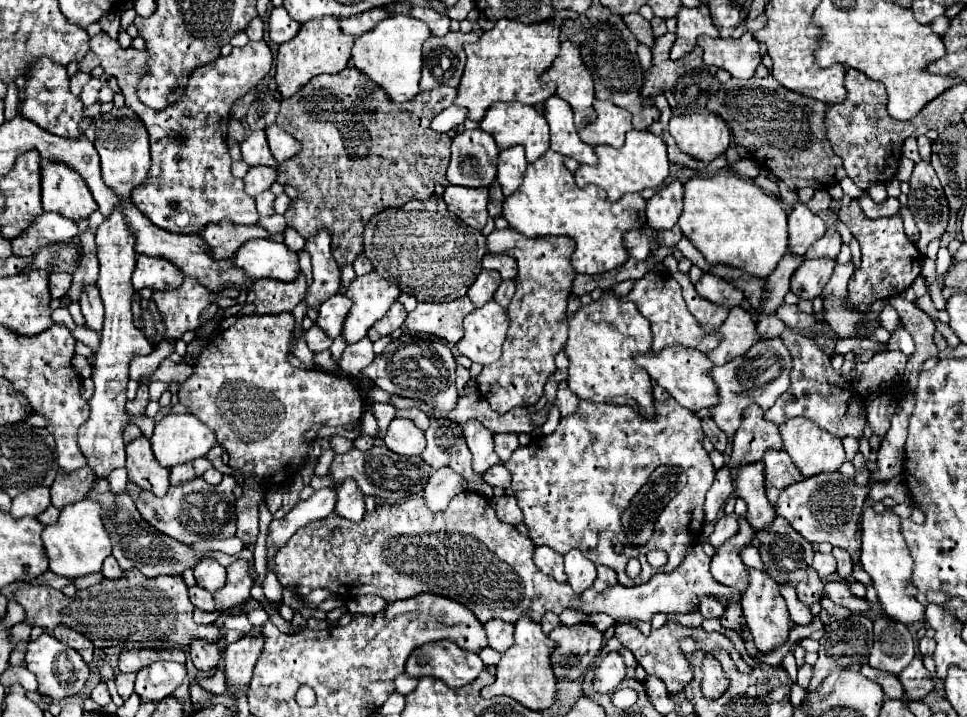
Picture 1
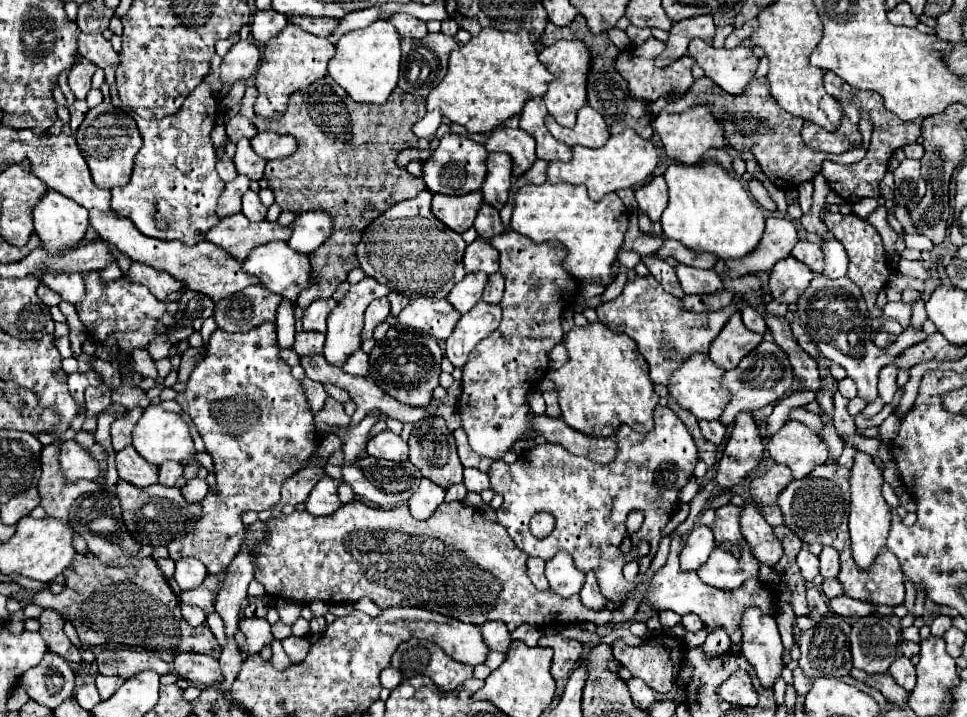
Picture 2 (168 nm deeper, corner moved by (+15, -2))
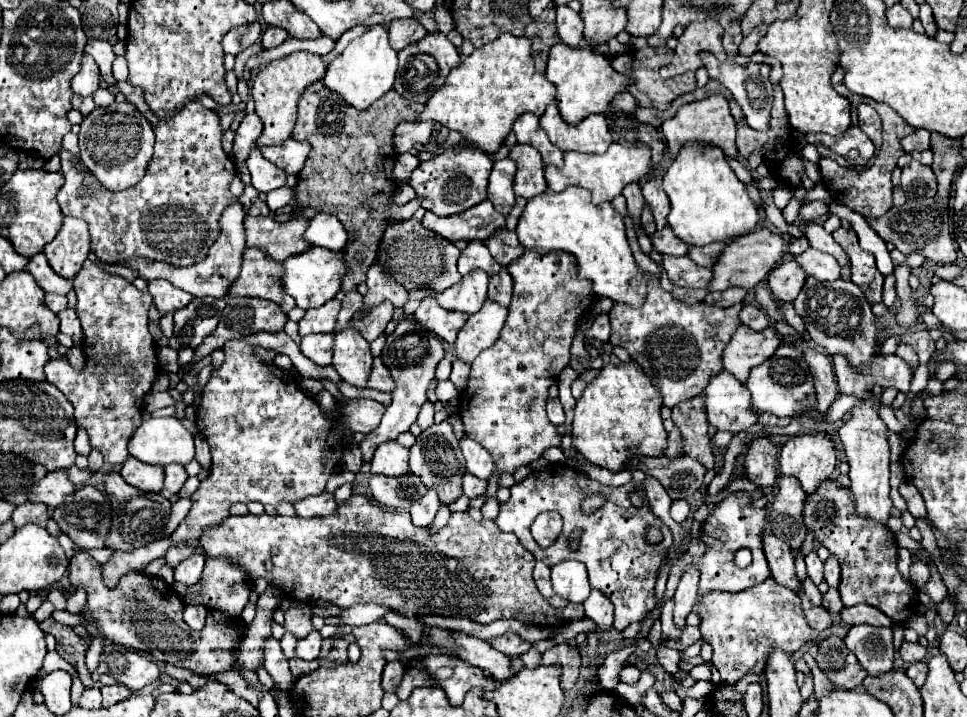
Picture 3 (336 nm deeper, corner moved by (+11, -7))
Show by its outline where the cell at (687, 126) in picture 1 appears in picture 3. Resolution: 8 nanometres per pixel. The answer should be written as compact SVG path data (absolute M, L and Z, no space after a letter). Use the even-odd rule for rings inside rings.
M720 94L682 106L674 118L670 118L662 124L662 132L666 136L668 150L670 150L672 156L676 156L678 150L682 148L682 144L692 140L692 138L698 138L698 140L702 140L706 144L712 144L712 146L720 146L724 150L724 154L730 156L730 158L738 156L738 150L736 150L736 122L730 114L728 100Z

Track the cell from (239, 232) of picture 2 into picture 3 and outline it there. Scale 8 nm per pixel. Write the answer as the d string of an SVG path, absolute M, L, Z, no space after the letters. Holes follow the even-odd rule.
M296 216L288 222L276 222L274 218L248 218L246 226L246 244L256 246L268 252L274 260L286 260L290 256L302 254L310 248L304 240L304 232L310 224L310 218Z

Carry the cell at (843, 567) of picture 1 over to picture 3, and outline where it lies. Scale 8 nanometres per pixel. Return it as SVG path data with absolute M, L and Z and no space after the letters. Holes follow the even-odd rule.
M830 554L824 562L824 580L828 582L828 586L838 586L840 582L840 564L834 554Z

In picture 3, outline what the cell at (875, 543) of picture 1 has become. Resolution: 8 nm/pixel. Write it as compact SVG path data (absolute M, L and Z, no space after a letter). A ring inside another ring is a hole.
M872 394L870 398L864 398L858 406L850 410L852 418L840 428L840 440L844 444L844 452L850 464L850 480L852 480L852 494L856 496L856 510L862 516L870 516L872 520L886 524L890 518L890 446L888 446L888 426L878 416L878 406L882 406L880 396Z

